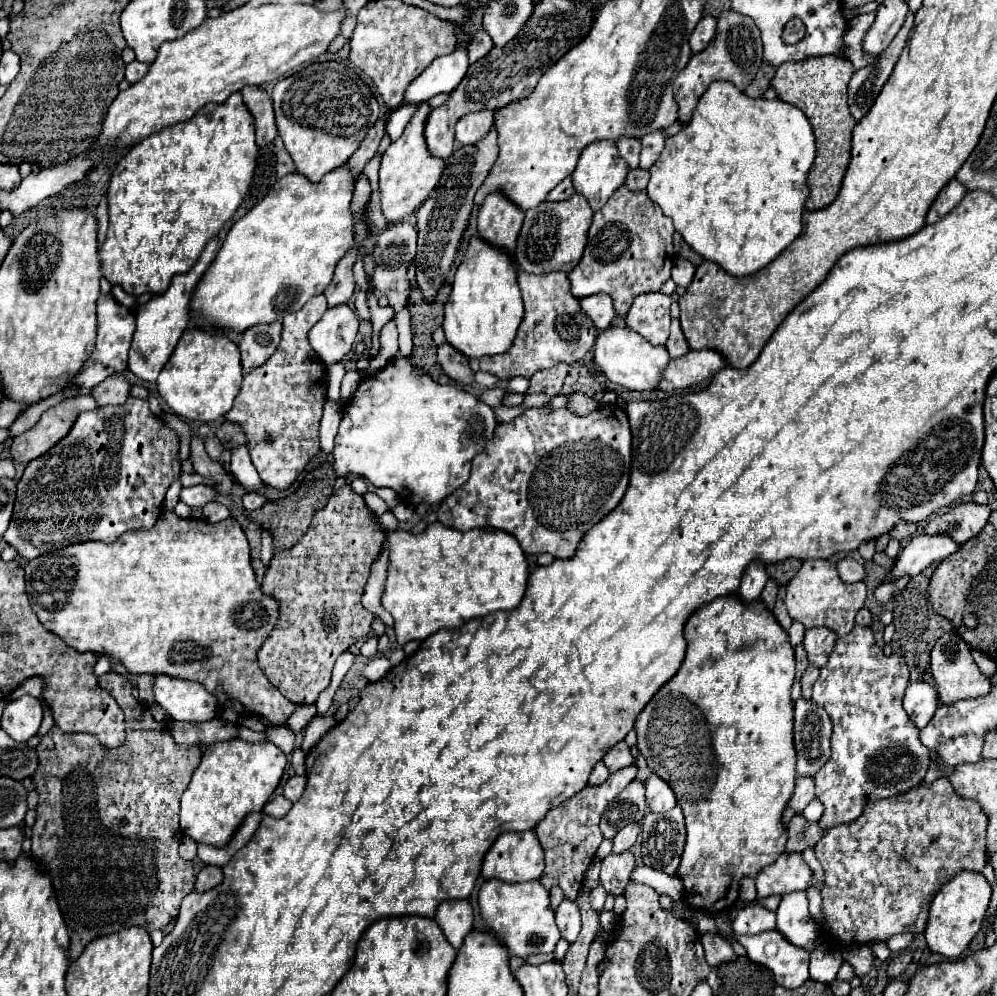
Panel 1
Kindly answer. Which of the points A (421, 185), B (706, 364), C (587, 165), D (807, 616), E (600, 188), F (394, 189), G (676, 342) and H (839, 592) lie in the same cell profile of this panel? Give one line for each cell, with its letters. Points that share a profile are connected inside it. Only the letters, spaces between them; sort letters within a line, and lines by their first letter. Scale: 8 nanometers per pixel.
A F
B
C E
D H
G

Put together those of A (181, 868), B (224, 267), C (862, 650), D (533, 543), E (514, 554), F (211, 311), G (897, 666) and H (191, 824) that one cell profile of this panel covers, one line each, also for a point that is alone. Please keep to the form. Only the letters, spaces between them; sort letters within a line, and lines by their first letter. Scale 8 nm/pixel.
A
B F
C G
D
E
H

